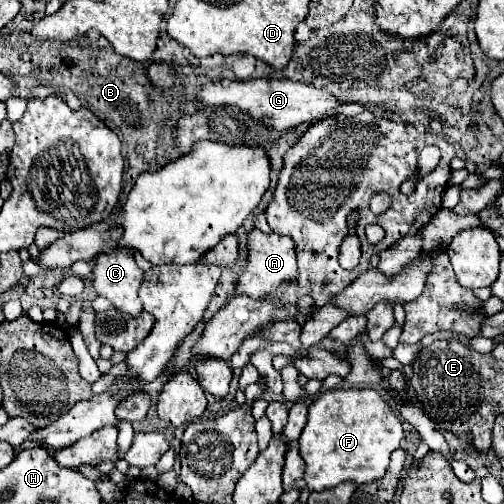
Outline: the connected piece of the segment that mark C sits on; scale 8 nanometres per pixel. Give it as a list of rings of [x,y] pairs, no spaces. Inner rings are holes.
[[[116,248],[94,258],[92,288],[98,296],[108,298],[120,312],[140,316],[142,304],[138,298],[138,288],[142,280],[144,272],[136,266],[128,248]]]

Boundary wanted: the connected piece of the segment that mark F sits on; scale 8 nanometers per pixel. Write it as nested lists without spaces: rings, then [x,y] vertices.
[[[336,388],[322,392],[308,410],[308,422],[300,434],[298,448],[306,462],[304,480],[308,490],[326,490],[340,482],[372,482],[384,476],[390,454],[400,446],[402,422],[372,388]]]

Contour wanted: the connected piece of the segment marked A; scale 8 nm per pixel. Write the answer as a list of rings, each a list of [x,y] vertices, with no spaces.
[[[254,228],[248,234],[248,264],[236,284],[236,292],[238,294],[248,294],[254,300],[268,300],[268,296],[272,296],[272,292],[276,288],[280,288],[280,284],[292,282],[298,276],[298,266],[296,266],[296,246],[292,244],[290,236],[278,236],[278,234],[262,234],[258,228]]]

